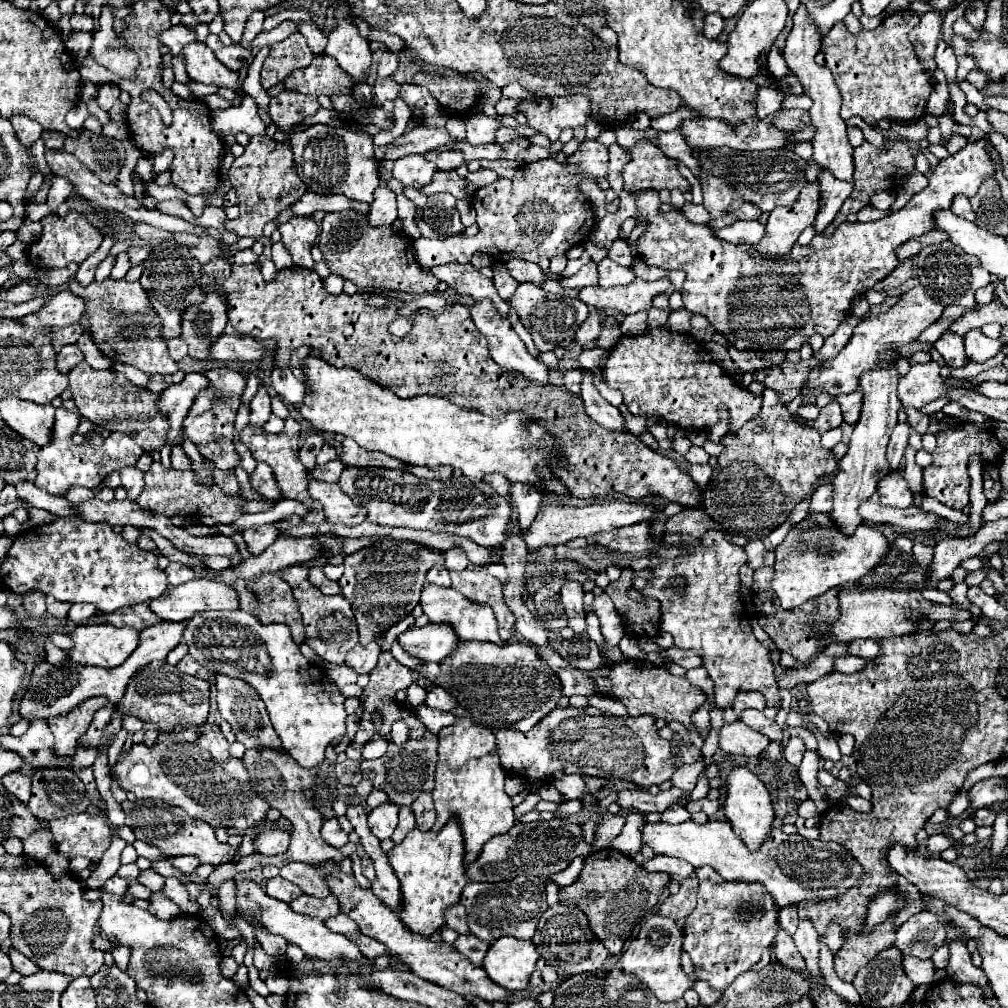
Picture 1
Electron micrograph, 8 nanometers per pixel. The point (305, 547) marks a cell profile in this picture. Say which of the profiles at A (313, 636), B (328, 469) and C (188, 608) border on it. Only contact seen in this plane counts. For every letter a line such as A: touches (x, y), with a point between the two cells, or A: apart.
A: touches (290, 566)
B: apart
C: touches (219, 580)

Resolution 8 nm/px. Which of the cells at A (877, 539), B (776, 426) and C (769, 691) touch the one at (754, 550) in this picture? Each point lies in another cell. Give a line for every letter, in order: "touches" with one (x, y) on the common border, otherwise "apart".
A: touches (775, 558)
B: touches (756, 539)
C: touches (746, 555)

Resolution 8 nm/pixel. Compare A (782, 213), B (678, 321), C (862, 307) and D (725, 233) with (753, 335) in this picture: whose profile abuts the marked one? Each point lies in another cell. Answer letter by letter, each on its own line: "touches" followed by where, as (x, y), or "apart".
A: touches (770, 254)
B: touches (688, 311)
C: touches (853, 299)
D: touches (729, 241)

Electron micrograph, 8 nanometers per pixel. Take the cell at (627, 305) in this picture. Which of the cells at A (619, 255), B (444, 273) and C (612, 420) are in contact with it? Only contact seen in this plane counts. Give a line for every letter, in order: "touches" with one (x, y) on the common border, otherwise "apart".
A: apart
B: apart
C: apart

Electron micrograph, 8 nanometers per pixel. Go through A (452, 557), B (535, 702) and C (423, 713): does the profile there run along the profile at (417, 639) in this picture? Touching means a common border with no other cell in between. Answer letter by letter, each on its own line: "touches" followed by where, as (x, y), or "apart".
A: apart
B: touches (450, 652)
C: apart

